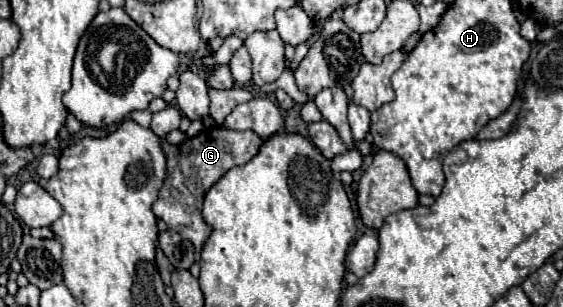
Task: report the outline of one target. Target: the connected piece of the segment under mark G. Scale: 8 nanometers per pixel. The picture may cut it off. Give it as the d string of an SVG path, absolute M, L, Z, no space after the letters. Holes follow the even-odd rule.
M211 126L199 132L195 138L183 142L181 146L173 146L163 142L163 150L167 154L167 170L169 180L165 182L163 190L159 192L157 202L153 204L153 212L157 218L163 218L167 226L179 232L185 240L195 244L195 250L201 252L203 244L207 242L207 224L201 218L201 204L205 192L231 168L249 162L259 152L261 140L255 132L235 132L221 126ZM179 170L179 176L175 174Z

